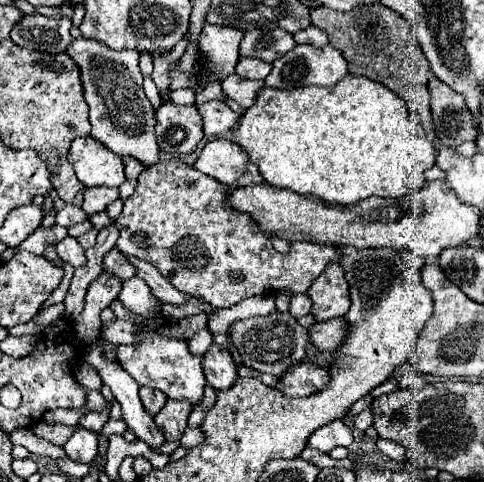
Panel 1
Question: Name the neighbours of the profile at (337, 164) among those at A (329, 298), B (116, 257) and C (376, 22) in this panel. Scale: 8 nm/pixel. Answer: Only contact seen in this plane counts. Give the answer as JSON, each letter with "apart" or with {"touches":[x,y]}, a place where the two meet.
{"A":"apart","B":"apart","C":{"touches":[382,85]}}

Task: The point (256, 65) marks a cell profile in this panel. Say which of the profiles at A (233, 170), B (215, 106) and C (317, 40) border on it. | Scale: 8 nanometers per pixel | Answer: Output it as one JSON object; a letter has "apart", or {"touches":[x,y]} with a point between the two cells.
{"A":"apart","B":"apart","C":"apart"}

